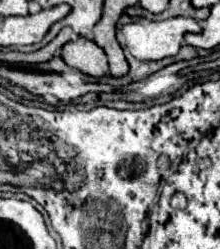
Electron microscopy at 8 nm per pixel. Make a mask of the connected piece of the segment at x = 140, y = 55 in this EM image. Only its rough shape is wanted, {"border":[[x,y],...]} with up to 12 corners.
{"border":[[191,17],[123,25],[135,59],[177,55],[183,35],[201,31]]}

